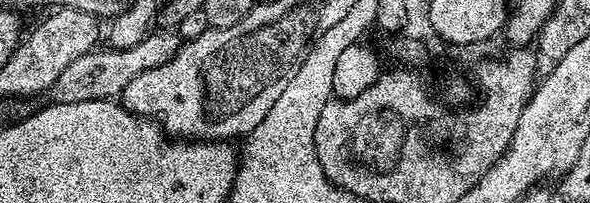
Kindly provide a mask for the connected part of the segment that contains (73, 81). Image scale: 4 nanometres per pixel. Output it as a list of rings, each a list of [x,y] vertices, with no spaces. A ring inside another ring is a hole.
[[[150,30],[138,44],[131,48],[115,48],[95,50],[88,54],[80,54],[76,62],[72,62],[60,76],[56,78],[52,87],[52,100],[55,104],[68,102],[88,102],[89,100],[113,100],[136,74],[144,74],[144,70],[160,66],[178,53],[180,37],[174,30]]]

